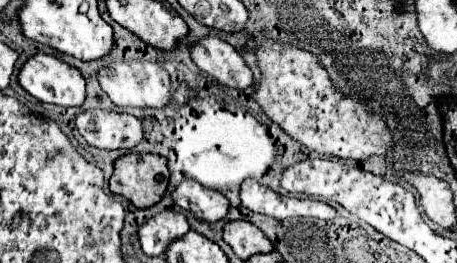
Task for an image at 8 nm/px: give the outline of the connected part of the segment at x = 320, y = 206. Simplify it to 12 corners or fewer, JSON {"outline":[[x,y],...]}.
{"outline":[[252,178],[240,198],[248,210],[286,220],[314,216],[330,220],[324,202],[282,196]]}

